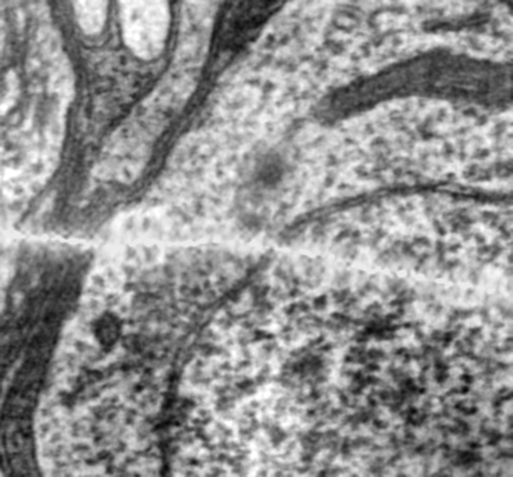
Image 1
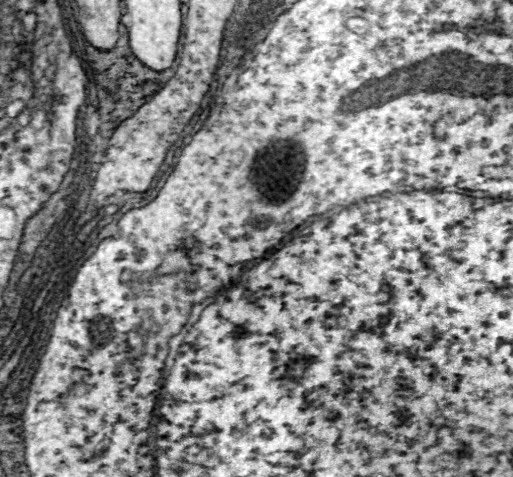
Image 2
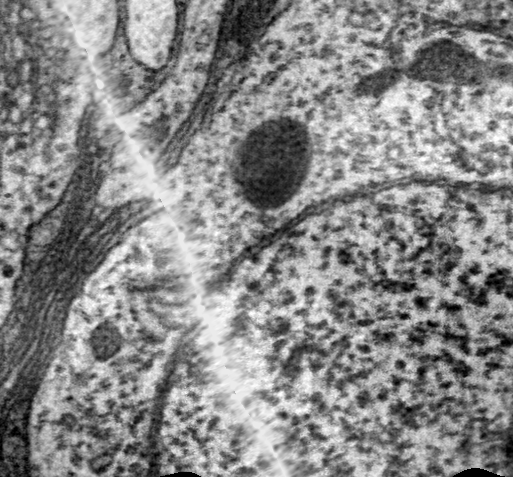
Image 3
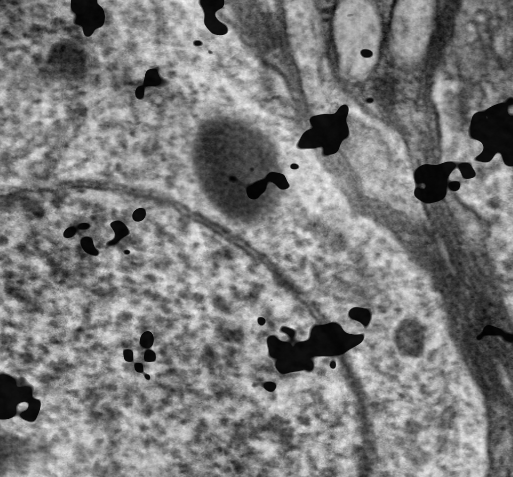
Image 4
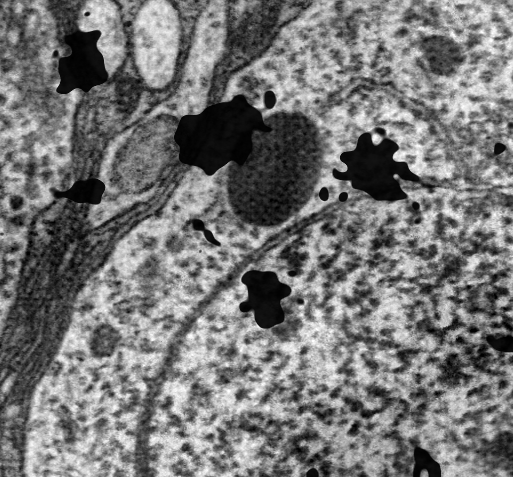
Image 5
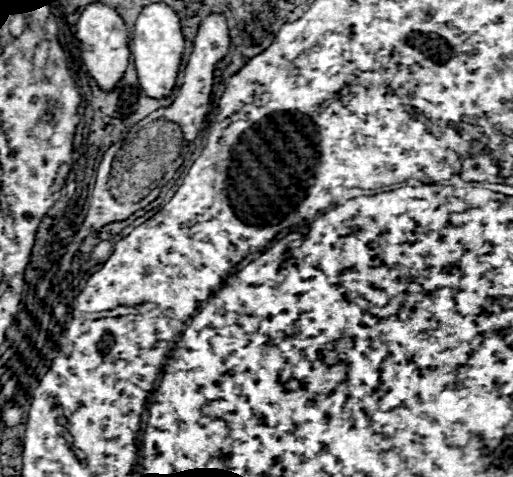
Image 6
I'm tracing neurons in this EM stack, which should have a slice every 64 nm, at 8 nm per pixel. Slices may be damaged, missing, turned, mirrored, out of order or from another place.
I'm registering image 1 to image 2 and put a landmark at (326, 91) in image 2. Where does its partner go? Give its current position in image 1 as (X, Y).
(317, 89)

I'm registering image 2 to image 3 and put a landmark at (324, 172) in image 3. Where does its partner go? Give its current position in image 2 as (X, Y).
(328, 178)

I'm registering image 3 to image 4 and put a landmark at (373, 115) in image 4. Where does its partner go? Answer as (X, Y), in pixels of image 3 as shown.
(132, 111)

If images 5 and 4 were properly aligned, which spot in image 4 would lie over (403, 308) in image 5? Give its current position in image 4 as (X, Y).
(109, 308)

